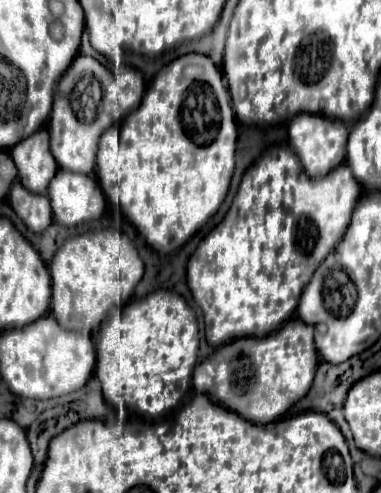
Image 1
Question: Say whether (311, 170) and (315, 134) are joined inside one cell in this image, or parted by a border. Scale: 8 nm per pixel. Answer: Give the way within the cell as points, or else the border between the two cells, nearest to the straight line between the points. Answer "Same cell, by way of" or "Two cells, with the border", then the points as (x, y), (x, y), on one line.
Same cell, by way of (305, 152)

